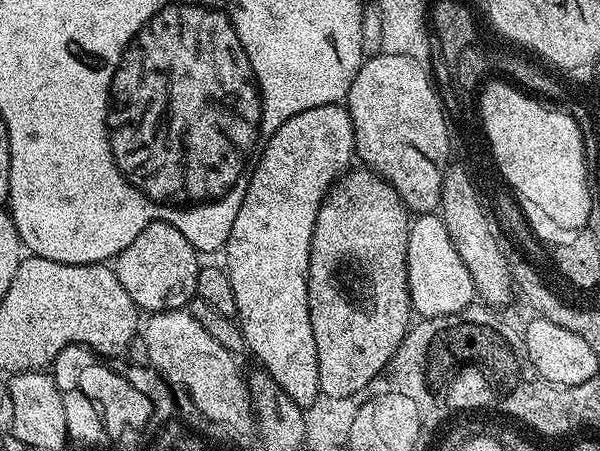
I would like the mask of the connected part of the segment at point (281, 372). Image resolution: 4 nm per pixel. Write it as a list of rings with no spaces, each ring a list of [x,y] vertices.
[[[344,104],[324,105],[323,107],[311,107],[311,111],[299,111],[271,139],[264,145],[257,165],[253,168],[253,174],[247,187],[247,195],[243,195],[243,203],[239,207],[239,215],[235,215],[235,227],[231,227],[231,235],[227,239],[223,250],[223,268],[231,279],[231,287],[235,291],[235,303],[237,304],[236,316],[239,318],[241,334],[245,337],[248,352],[259,359],[262,370],[269,373],[271,378],[277,378],[279,387],[288,395],[296,405],[311,407],[322,396],[319,387],[319,359],[315,347],[315,331],[311,331],[311,311],[309,310],[309,256],[311,255],[311,235],[315,227],[315,219],[319,215],[319,207],[325,202],[325,196],[333,188],[334,181],[342,176],[350,168],[349,160],[355,157],[355,135],[348,108]]]

